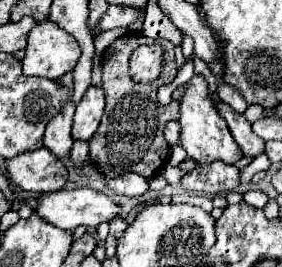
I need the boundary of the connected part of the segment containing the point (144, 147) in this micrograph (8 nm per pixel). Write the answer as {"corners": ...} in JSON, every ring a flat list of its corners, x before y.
{"corners":[[127,33,117,37,101,55,103,91,107,97,107,105,105,105,101,125,89,141,89,151,99,171,105,173,107,177,119,177,123,173,139,173,141,177,149,177,149,175,155,175,161,169,161,165,169,159,169,145,163,139,163,129,167,121,179,117,179,105,173,101,169,107,161,107,157,101,157,87,163,83,171,83,173,77,177,75,174,45,166,39,160,39,164,60,163,73,157,83,139,85,129,77,131,51,137,49,139,45,152,43,159,42,145,37,143,33]]}

